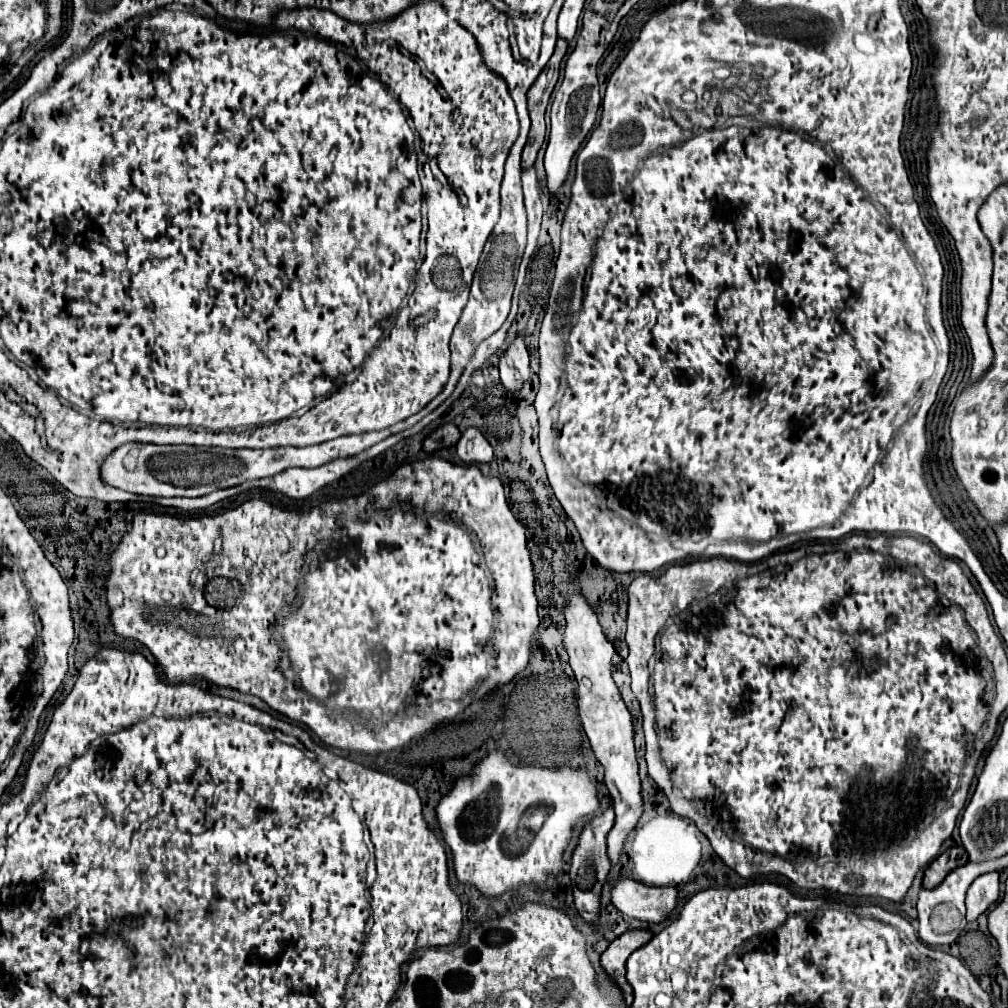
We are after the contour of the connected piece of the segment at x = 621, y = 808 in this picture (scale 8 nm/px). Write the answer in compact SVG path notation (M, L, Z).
M570 591L568 595L568 609L566 609L566 637L564 645L570 655L570 667L574 669L576 681L578 681L578 713L584 727L584 733L590 739L592 751L596 759L604 765L606 775L606 787L610 791L616 821L614 827L608 833L608 857L612 867L620 863L622 847L636 827L638 819L644 813L642 805L642 789L640 789L640 777L638 777L638 763L636 763L636 751L634 751L634 729L632 729L632 717L624 705L624 699L612 679L610 661L614 655L614 645L606 639L602 633L602 627L596 619L596 613L586 603L586 599L578 591Z

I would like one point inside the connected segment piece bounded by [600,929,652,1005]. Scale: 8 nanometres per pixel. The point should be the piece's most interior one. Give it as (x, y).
(613, 960)

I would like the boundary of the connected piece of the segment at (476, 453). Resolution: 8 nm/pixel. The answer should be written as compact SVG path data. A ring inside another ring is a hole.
M470 427L462 433L456 445L456 453L466 465L478 465L478 463L492 461L492 447L476 427Z

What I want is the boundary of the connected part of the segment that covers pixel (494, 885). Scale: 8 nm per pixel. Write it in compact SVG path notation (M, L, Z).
M494 747L484 755L482 763L474 765L472 773L460 775L450 791L440 797L436 805L436 823L442 841L452 851L458 881L474 885L484 897L500 897L520 885L546 883L558 877L564 863L562 855L572 841L574 825L580 817L596 813L598 805L596 785L584 767L548 769L538 765L514 765L502 749Z

